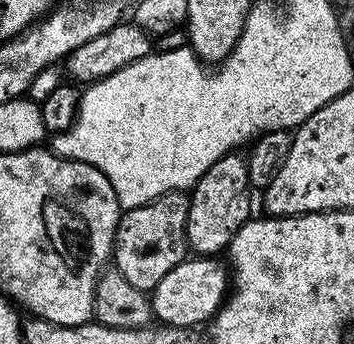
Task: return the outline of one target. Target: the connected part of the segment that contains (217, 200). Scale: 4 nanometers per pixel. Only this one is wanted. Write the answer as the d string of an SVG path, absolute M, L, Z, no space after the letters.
M237 151L222 156L189 189L190 205L186 223L186 243L191 253L202 258L210 258L214 252L225 253L230 239L240 230L240 226L251 219L250 212L250 175L246 166L247 157Z

